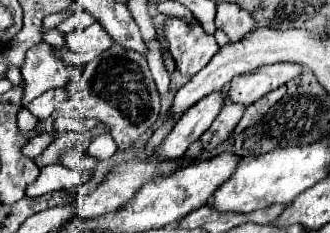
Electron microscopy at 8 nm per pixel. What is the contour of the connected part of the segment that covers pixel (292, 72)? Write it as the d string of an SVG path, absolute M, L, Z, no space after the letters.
M275 63L275 65L259 67L257 71L251 71L239 77L233 77L229 87L225 89L225 101L253 105L275 87L295 79L301 71L303 67L297 67L297 63Z

